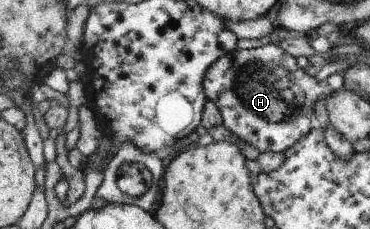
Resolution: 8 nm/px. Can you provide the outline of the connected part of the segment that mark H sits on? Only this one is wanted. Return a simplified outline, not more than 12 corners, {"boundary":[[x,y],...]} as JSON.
{"boundary":[[268,44],[214,62],[204,93],[260,153],[308,136],[322,82]]}

